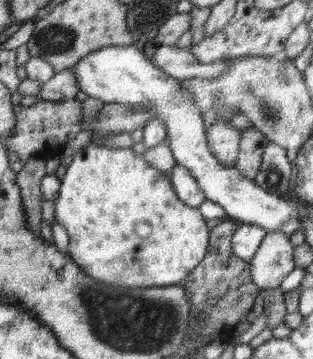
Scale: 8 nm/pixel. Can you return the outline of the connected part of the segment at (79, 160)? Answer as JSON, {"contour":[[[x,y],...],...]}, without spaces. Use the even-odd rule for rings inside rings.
{"contour":[[[90,143],[87,147],[77,151],[72,157],[72,163],[70,163],[66,174],[61,179],[60,191],[55,204],[55,219],[62,227],[66,228],[69,237],[67,253],[73,264],[82,267],[82,271],[86,271],[90,277],[94,277],[94,279],[98,277],[98,279],[112,283],[112,285],[118,285],[118,287],[162,287],[180,284],[202,262],[208,249],[211,229],[206,226],[205,217],[197,208],[189,207],[179,201],[168,173],[150,166],[142,160],[142,155],[136,155],[132,149],[110,149],[110,147],[105,146],[96,147]],[[138,225],[140,227],[148,225],[150,231],[146,235],[142,235],[142,233],[138,233]]]}

